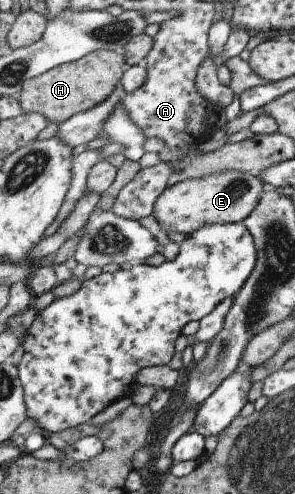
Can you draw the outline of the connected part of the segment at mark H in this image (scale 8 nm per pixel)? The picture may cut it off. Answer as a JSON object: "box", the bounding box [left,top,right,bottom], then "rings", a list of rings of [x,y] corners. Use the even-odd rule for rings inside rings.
{"box":[17,51,126,125],"rings":[[[93,51],[78,61],[59,65],[57,68],[44,72],[41,76],[26,80],[17,97],[25,113],[41,113],[49,122],[60,125],[76,114],[106,101],[126,73],[123,70],[125,62],[125,54],[120,55],[117,51]]]}

